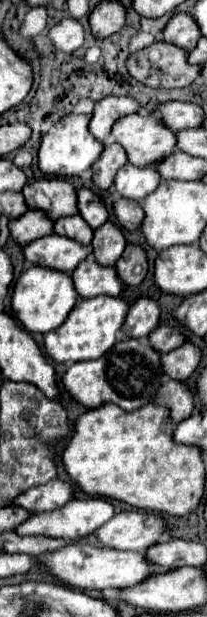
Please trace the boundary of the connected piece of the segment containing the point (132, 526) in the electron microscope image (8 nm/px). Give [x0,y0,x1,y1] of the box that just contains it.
[95,511,165,551]

